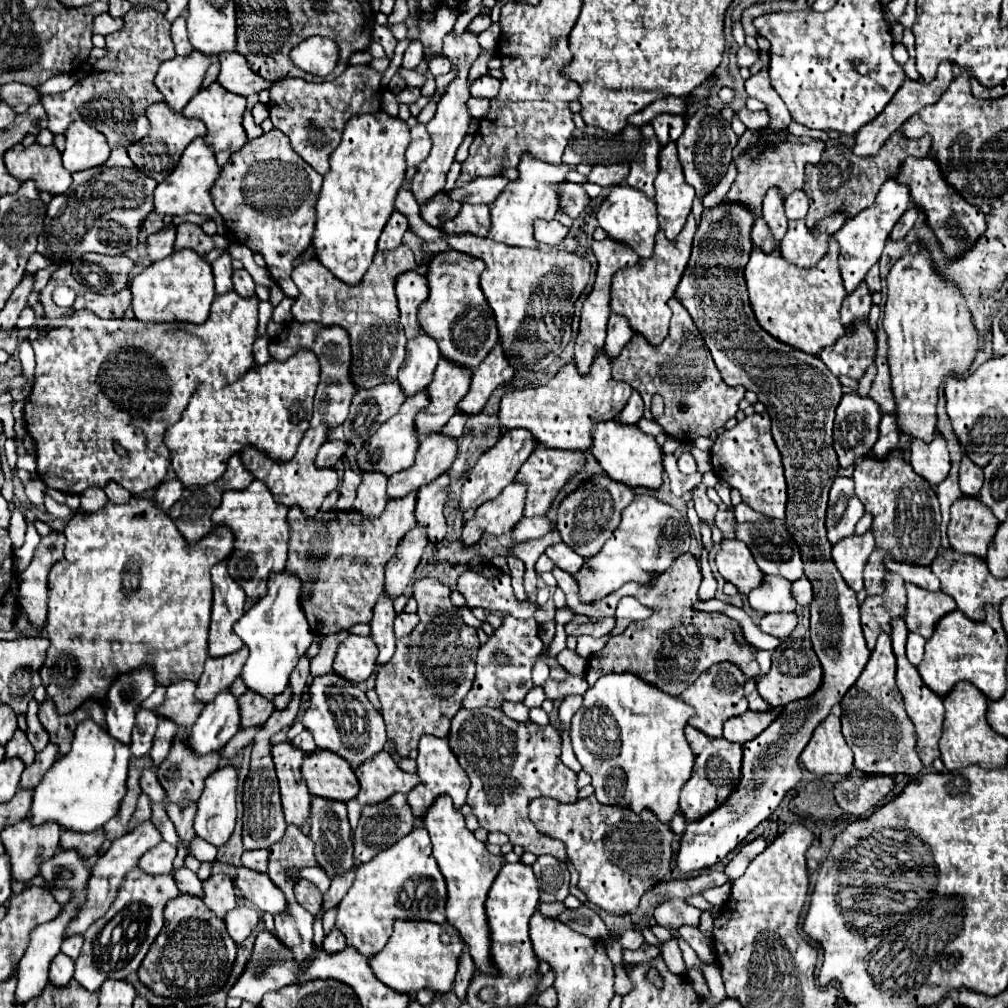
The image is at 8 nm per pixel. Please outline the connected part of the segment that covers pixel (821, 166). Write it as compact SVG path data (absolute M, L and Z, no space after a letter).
M895 131L887 139L887 143L879 149L879 153L873 157L857 157L853 153L853 149L843 143L831 145L829 149L825 149L825 153L817 165L807 165L807 169L805 169L803 191L807 193L807 197L811 197L811 207L805 217L807 227L813 229L815 221L819 221L839 209L847 209L851 215L857 215L865 207L873 205L875 195L879 193L881 185L887 179L897 175L899 165L905 157L909 157L909 155L925 157L929 151L931 151L929 135L923 135L921 139L907 139L905 135L901 135L901 131Z

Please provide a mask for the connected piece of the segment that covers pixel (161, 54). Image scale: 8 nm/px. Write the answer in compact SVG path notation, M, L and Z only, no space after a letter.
M135 5L125 15L125 23L127 27L105 37L105 47L109 53L99 59L93 75L81 83L75 83L65 93L41 97L41 105L47 111L47 129L51 133L63 133L71 121L83 119L97 131L103 131L113 149L119 145L129 147L147 135L149 121L145 117L145 107L163 101L163 93L155 87L157 67L175 57L169 35L171 23L155 7L135 11Z

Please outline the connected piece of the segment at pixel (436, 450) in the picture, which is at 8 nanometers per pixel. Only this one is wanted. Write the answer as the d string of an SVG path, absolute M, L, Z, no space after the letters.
M429 433L421 439L415 463L389 477L387 497L403 497L409 491L417 491L421 485L431 483L435 477L445 473L455 461L459 443L455 437L443 433Z

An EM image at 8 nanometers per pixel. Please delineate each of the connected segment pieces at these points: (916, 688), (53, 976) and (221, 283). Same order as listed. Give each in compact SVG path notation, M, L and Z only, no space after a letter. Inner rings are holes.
M895 617L891 621L891 641L893 641L893 651L897 657L897 687L905 699L905 711L909 715L909 719L915 725L917 731L917 745L915 751L919 755L919 759L923 761L925 767L931 767L933 759L939 757L939 739L941 739L941 727L943 727L943 697L939 697L935 691L931 691L923 679L917 675L917 669L909 663L907 655L905 655L905 639L907 639L907 627L903 623L903 617Z
M61 951L55 955L55 959L51 961L51 969L49 969L49 981L63 987L71 981L73 977L73 971L75 971L75 965L71 961L71 957L63 955Z
M225 249L223 255L219 259L213 261L213 275L215 275L215 291L217 293L227 293L229 289L233 289L233 283L231 283L231 253Z

